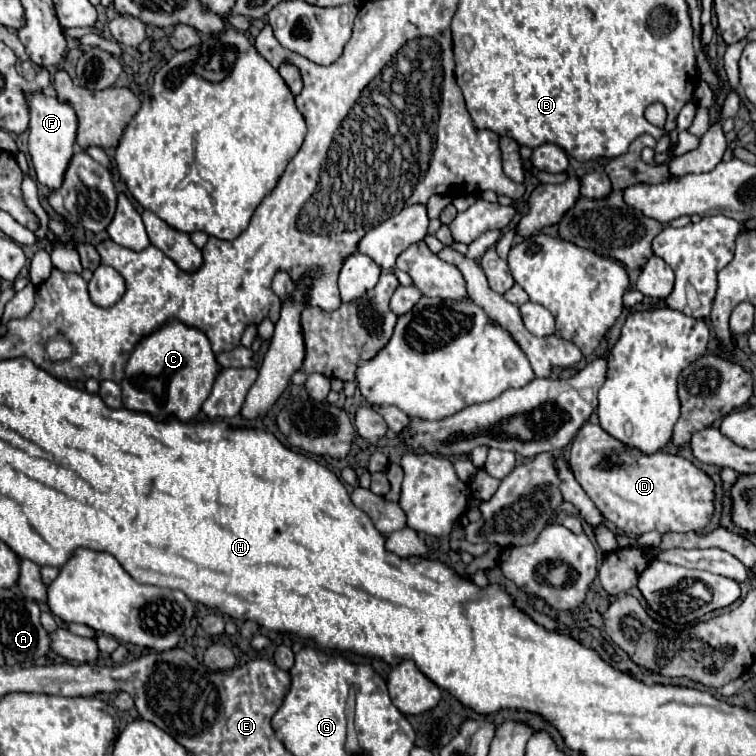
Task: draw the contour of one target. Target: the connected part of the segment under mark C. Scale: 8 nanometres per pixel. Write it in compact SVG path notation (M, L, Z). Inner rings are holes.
M169 319L163 327L137 343L131 353L131 363L127 361L125 365L121 383L125 409L145 413L157 423L169 417L183 423L191 421L217 383L219 371L221 365L217 363L209 337L197 327L187 327L179 319Z

